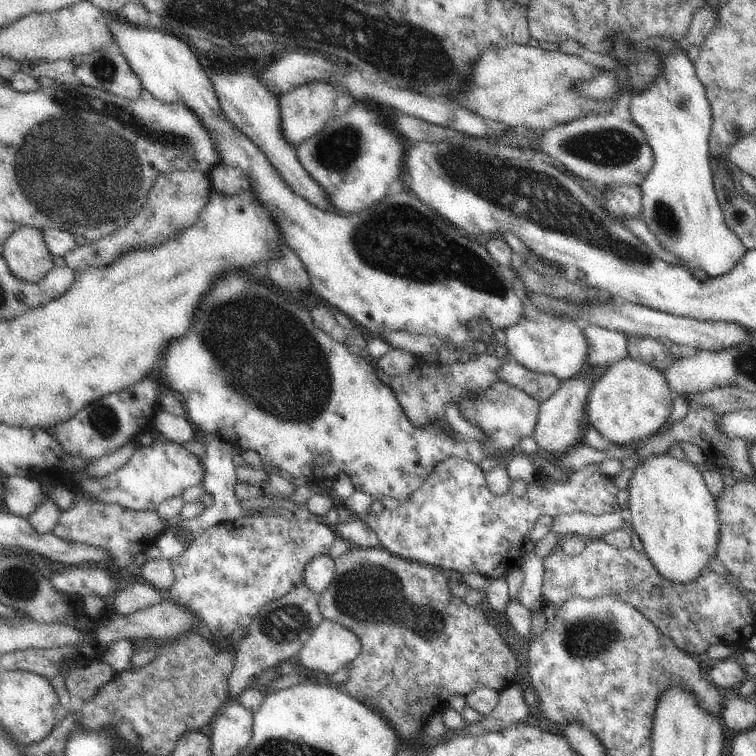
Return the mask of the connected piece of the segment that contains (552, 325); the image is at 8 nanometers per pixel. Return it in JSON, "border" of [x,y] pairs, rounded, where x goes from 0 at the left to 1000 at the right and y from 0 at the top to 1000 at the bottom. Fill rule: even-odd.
{"border":[[[698,419],[685,431],[665,437],[669,442],[665,463],[671,463],[683,481],[698,487],[701,492],[726,495],[743,504],[754,503],[769,491],[772,479],[776,479],[778,452],[769,433],[769,427],[750,419]]]}

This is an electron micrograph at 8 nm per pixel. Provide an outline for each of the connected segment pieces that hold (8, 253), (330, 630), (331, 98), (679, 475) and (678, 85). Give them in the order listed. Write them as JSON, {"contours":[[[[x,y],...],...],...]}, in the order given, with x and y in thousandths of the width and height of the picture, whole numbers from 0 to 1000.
{"contours":[[[[25,300],[4,327],[8,356],[32,373],[50,376],[71,352],[70,339],[53,302]]],[[[427,820],[397,860],[396,870],[405,886],[437,893],[450,884],[455,886],[476,865],[478,857],[470,836]]],[[[418,106],[413,111],[402,111],[386,122],[370,126],[370,156],[373,156],[373,180],[378,188],[393,197],[398,188],[410,185],[419,175],[423,175],[431,163],[442,155],[442,144],[447,130],[447,111]]],[[[882,599],[836,615],[836,622],[837,628],[829,643],[833,673],[831,693],[836,694],[839,706],[849,716],[852,730],[876,765],[892,772],[923,767],[926,759],[930,759],[934,751],[939,751],[939,743],[947,738],[952,704],[948,667],[931,638],[929,624],[909,607],[899,608]]],[[[873,49],[858,57],[866,57],[864,62],[873,74],[873,101],[868,101],[868,106],[862,106],[862,111],[857,111],[857,116],[852,116],[849,122],[832,124],[833,157],[852,172],[852,180],[865,204],[865,220],[854,238],[845,243],[849,249],[849,290],[857,304],[868,312],[873,325],[897,339],[897,353],[913,360],[929,357],[942,368],[955,365],[974,354],[974,349],[987,339],[989,329],[963,302],[946,255],[938,200],[943,156],[934,116],[923,106],[921,87],[910,77],[909,66],[897,61],[897,53]]]]}

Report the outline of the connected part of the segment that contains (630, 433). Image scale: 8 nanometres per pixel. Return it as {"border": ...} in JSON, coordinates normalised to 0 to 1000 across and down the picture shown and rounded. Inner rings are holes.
{"border":[[[831,471],[796,489],[784,504],[776,520],[778,556],[808,591],[825,591],[868,574],[886,553],[892,526],[877,492]]]}

